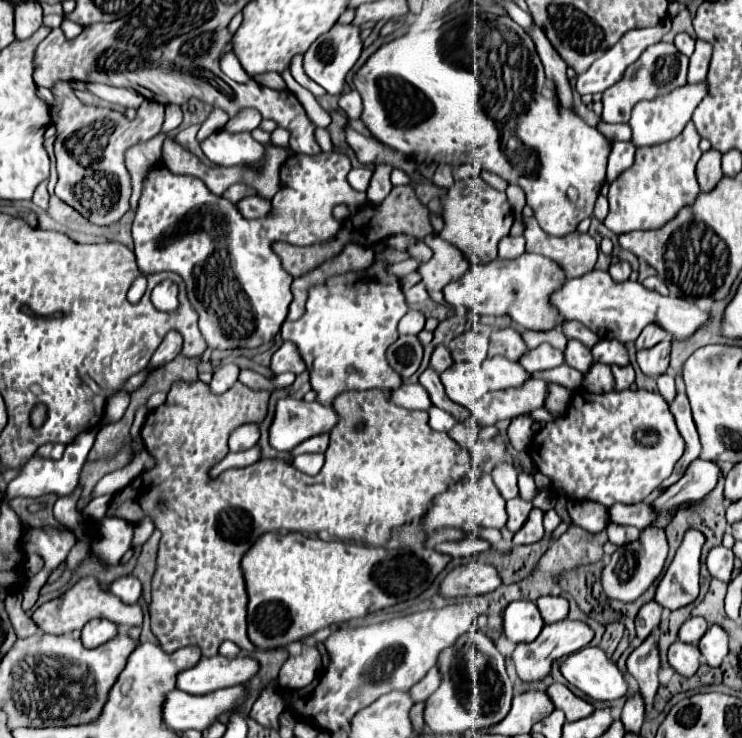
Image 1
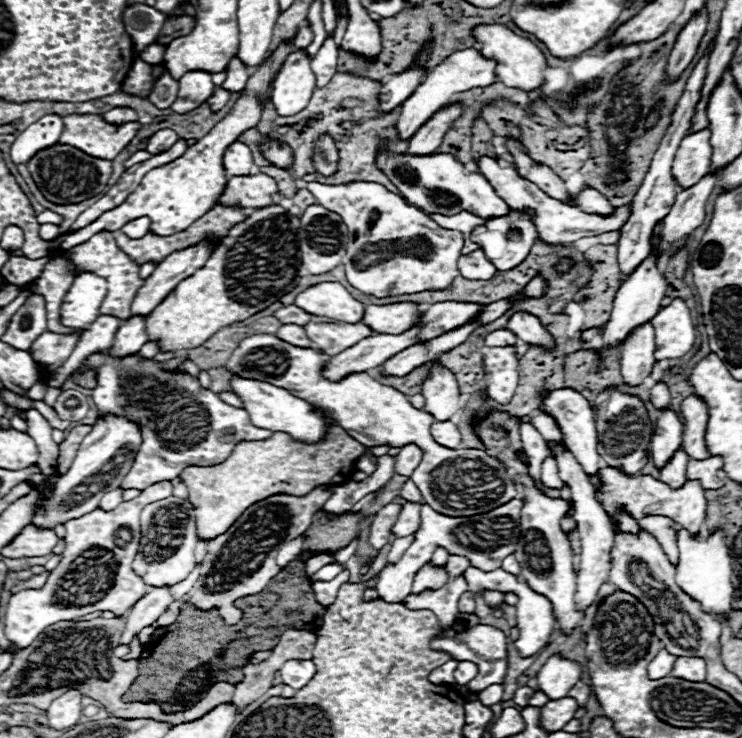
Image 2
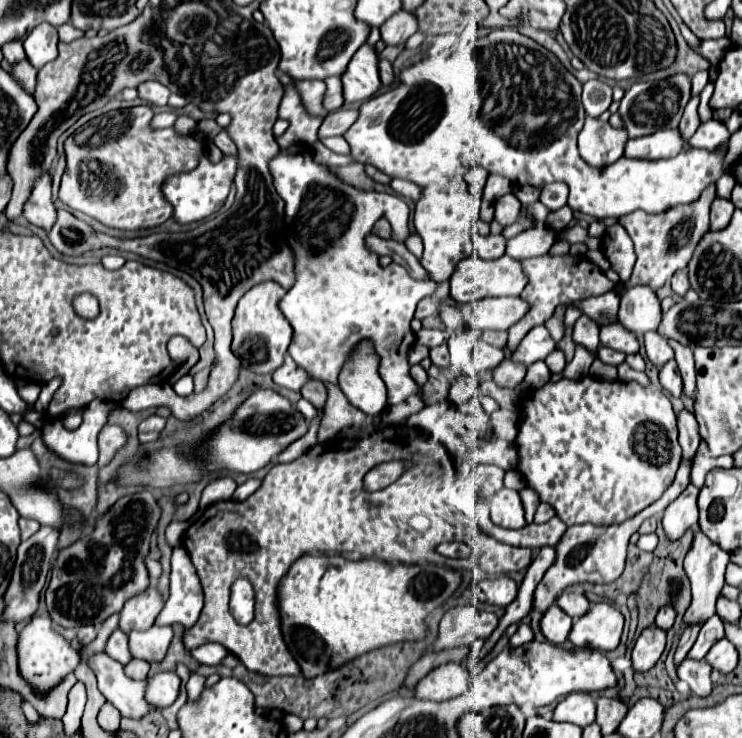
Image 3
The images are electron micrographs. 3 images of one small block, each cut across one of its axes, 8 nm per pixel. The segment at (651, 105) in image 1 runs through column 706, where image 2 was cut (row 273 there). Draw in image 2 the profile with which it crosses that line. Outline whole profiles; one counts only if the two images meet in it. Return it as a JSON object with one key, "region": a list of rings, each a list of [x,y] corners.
{"region":[[[84,272],[76,276],[72,288],[64,294],[60,308],[60,322],[68,328],[84,328],[96,316],[98,308],[106,296],[106,280],[98,278],[94,272]]]}

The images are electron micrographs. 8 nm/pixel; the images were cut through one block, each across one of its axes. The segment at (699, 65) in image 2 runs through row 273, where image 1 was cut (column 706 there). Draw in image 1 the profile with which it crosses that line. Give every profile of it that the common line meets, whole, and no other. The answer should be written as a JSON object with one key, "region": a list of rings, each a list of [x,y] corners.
{"region":[[[688,618],[682,628],[680,628],[680,634],[678,634],[678,640],[680,642],[686,642],[686,644],[698,644],[700,642],[700,636],[704,636],[704,632],[708,630],[708,622],[704,618]]]}

